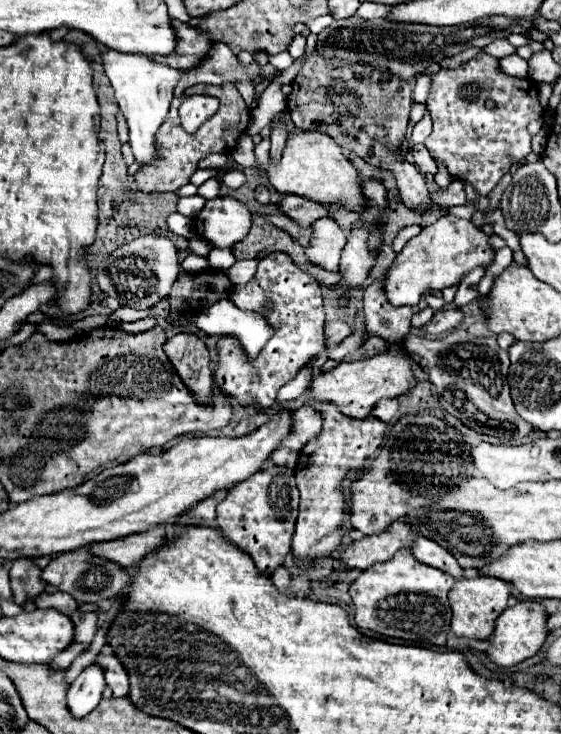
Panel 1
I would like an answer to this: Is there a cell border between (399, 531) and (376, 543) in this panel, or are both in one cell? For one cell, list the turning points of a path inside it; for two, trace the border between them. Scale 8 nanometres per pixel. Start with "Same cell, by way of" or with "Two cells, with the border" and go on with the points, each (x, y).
Same cell, by way of (387, 539)

